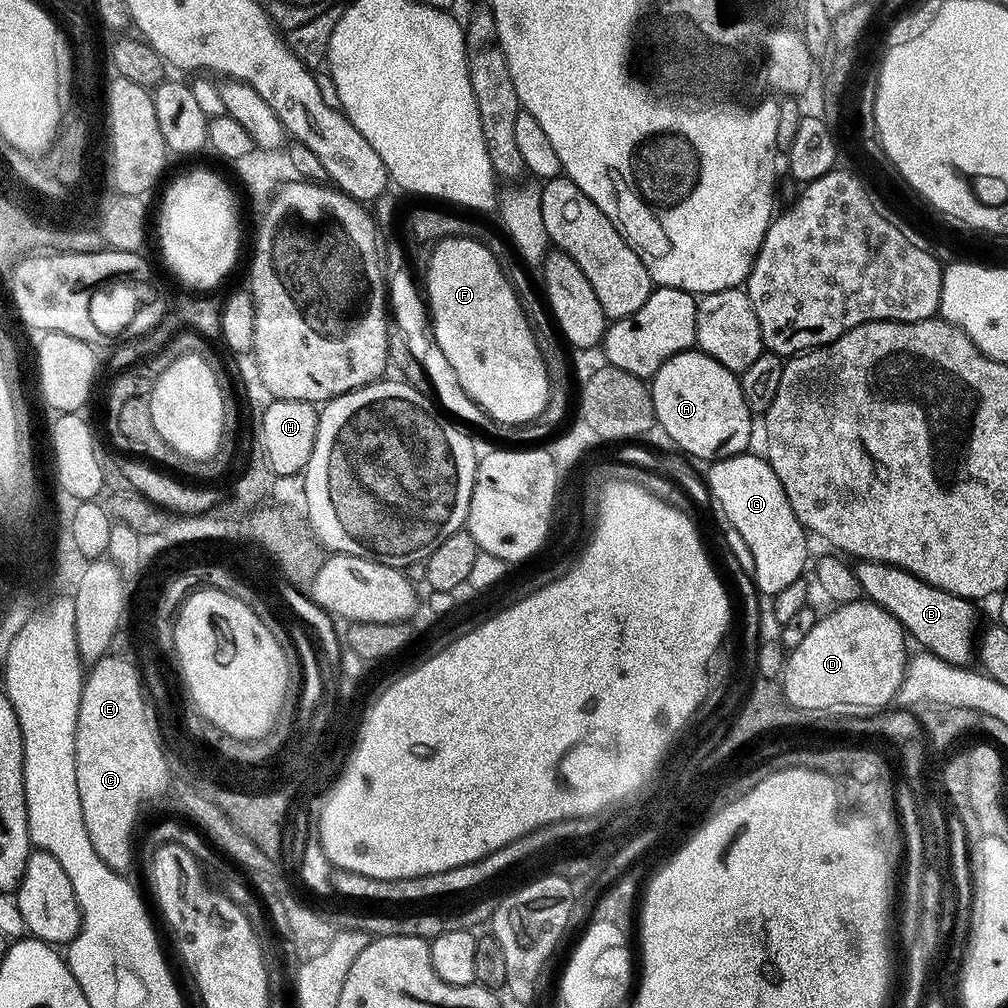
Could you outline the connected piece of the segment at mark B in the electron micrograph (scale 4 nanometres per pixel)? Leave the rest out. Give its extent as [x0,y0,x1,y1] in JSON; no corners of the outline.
[854,560,976,667]

